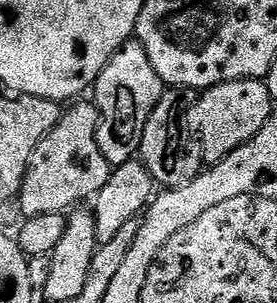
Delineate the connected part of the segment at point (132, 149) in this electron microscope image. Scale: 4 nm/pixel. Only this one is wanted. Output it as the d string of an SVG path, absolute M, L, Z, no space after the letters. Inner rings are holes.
M130 40L122 50L115 52L115 56L111 56L107 68L103 68L95 83L95 105L101 114L97 125L97 143L99 152L103 152L110 167L122 166L138 157L143 128L147 128L147 120L151 120L151 112L155 112L166 89L159 72L151 68L151 60L147 60L147 52L141 42Z

